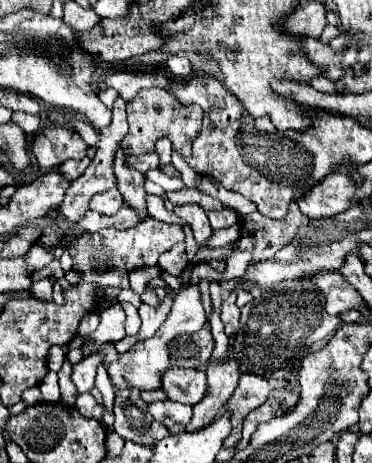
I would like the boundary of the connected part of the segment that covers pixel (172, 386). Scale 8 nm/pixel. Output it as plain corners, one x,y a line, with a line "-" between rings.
169,369
163,375
163,391
171,401
181,401
185,405
199,403
207,393
207,377
197,369

